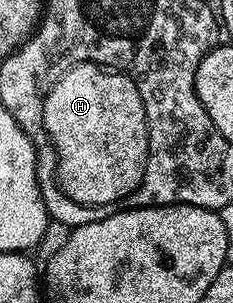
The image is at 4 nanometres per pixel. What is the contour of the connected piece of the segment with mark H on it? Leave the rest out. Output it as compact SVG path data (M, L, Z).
M78 63L70 67L50 88L44 102L44 118L42 119L43 131L50 138L50 143L54 147L55 153L55 177L61 190L67 194L74 202L80 202L86 207L107 207L110 204L122 199L127 199L134 192L136 186L143 180L144 170L147 168L147 156L150 153L150 143L148 142L147 116L144 110L143 98L140 96L139 88L133 79L125 73L117 70L109 70L101 65L92 63Z

